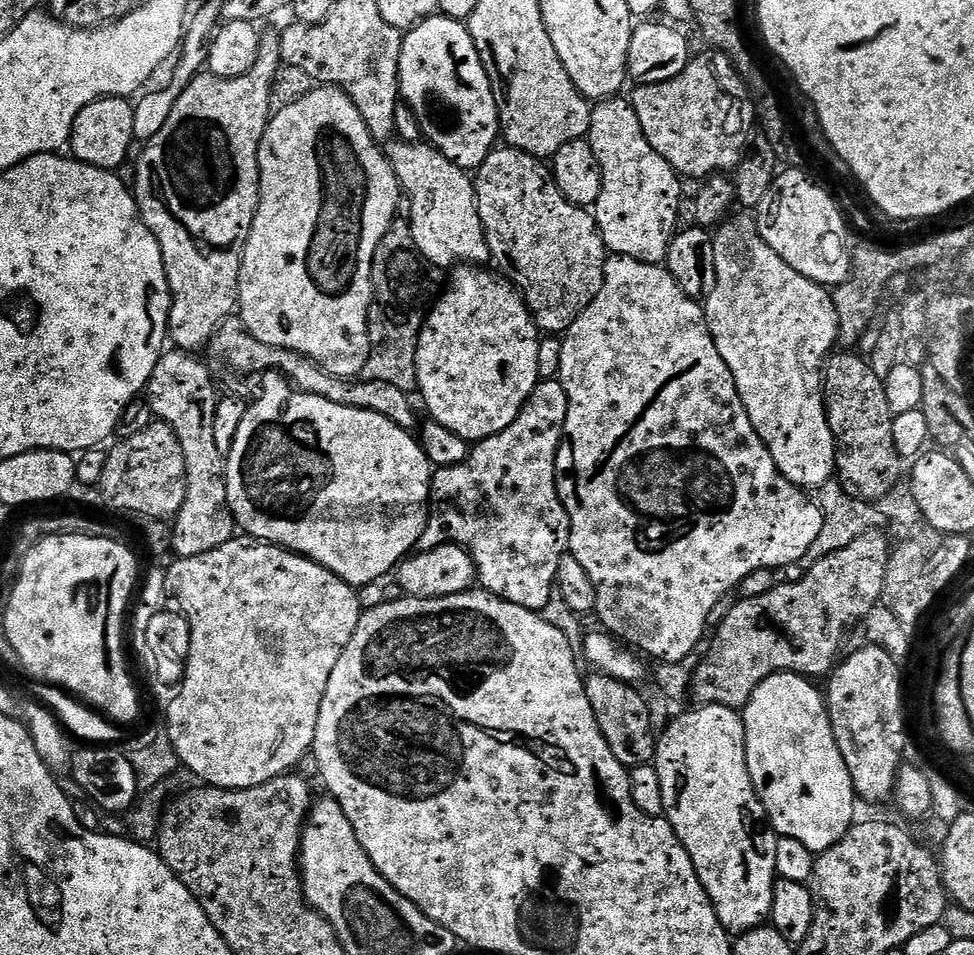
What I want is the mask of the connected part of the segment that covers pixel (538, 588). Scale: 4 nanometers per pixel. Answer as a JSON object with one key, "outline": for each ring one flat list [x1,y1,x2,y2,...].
{"outline":[[559,379,541,380,530,394,530,398,524,404,524,409,518,414,518,418,514,422,510,422,510,426,506,426,506,430,502,430,490,438,479,441,469,451,468,457,462,463,455,464,449,468,436,468,432,474,432,495,430,497,428,525,419,543,419,547,424,550,437,548,439,544,446,543,459,544,460,547,467,548,473,560,476,561,476,575,479,583,495,596,501,596,506,602,514,602,531,612,543,613,544,607,548,605,550,598,554,594,556,575,558,574,558,562,562,562,562,558,569,555,570,518,566,514,566,506,561,502,560,495,556,489,556,455,560,449,560,440,564,436,567,409,568,399,566,398,566,390,560,385]]}

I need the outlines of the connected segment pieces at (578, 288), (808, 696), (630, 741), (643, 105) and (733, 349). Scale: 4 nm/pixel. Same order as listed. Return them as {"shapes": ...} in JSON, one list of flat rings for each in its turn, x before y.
{"shapes":[[[493,148,480,167,475,169,474,183,478,214,482,218,492,260,500,263,499,271,522,293,541,333,567,332,582,310,594,302,598,290,602,290,606,249,595,215,587,207,572,204,565,198,552,176,551,167,543,159,517,148]],[[775,672,756,687,744,705,742,715,746,762,769,824,777,837,798,838,802,846,819,854,837,844,850,831,857,819,858,797,852,785,850,770,846,770,842,750,838,750,838,742,834,738,825,697,821,689,819,692,812,684,815,683,809,677,796,672]],[[595,670,589,673,584,676,586,698,590,698,590,710,594,710,598,730,602,730,602,738,606,738,606,746,610,746,614,758,618,758,618,762,629,770,643,764,652,764,656,758,658,733,650,722,646,696,639,692,639,687,618,678,610,678,610,674]],[[707,51,701,56,693,55,682,74,666,82,633,87,630,94,646,142,684,178,709,178,734,170,758,120,755,103,747,95,735,96,728,89,741,87,736,65,722,52]],[[748,214,740,215,744,216,734,217,735,215,733,215,731,218,725,219,715,229,712,237,716,281,714,282,714,290,710,290,708,299,703,301,704,317,708,323,710,334,714,338,714,346,718,346,718,354,722,354,722,362,726,362,726,366,738,386,738,394,746,406,746,414,750,414,750,422,754,422,754,430,758,430,762,442,770,450,770,458,774,458,780,473,797,488,819,490,827,480,836,476,836,439,830,430,828,412,824,409,824,368,840,339,838,310,834,306,832,292,829,289,802,274,798,274,798,270,794,270,794,266,786,266,786,262,782,262,782,258,778,258,778,254,774,254,774,250,770,250,770,246,766,246,766,242,761,238,760,232,756,228,755,219]]]}

